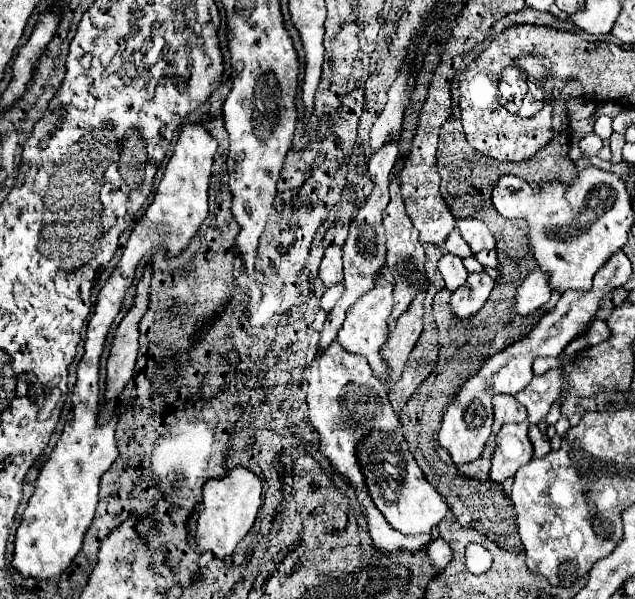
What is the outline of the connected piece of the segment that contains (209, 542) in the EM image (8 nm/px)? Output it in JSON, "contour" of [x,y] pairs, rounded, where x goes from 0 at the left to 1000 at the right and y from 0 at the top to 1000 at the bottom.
{"contour":[[[370,780],[348,800],[329,800],[320,810],[320,846],[317,846],[313,866],[310,866],[307,910],[313,917],[332,920],[342,933],[364,927],[370,920],[373,907],[398,880],[408,843],[411,843],[411,803],[392,783]]]}

